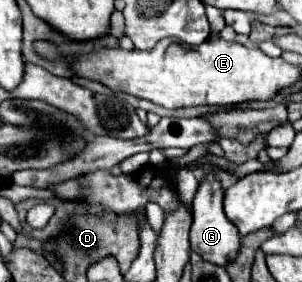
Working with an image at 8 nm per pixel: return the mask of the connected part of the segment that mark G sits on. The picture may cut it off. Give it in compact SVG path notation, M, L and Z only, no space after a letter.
M207 176L203 180L203 184L199 186L195 200L193 200L193 224L191 224L191 250L197 252L203 260L211 262L211 264L219 264L219 266L227 266L233 262L235 254L239 252L241 246L241 236L239 230L235 230L235 226L225 218L223 212L223 190L221 184L217 182L215 176Z

